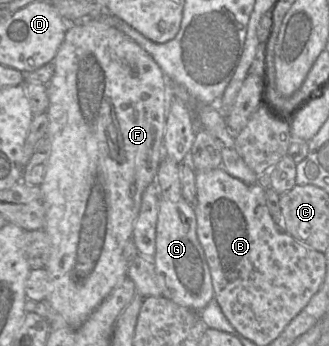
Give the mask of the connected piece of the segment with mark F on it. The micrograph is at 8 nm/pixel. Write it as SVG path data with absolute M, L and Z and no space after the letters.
M93 18L75 23L75 25L68 23L65 39L53 59L55 65L54 74L46 84L49 99L49 105L46 110L48 116L46 136L51 143L51 153L44 179L39 185L44 196L46 209L43 229L51 241L51 251L46 266L44 267L48 275L45 302L72 328L80 327L121 280L127 276L128 263L123 257L124 247L127 241L132 239L133 228L140 210L142 195L148 185L156 179L160 161L164 156L163 139L166 116L170 101L173 98L173 82L168 82L160 66L133 39L103 19Z

